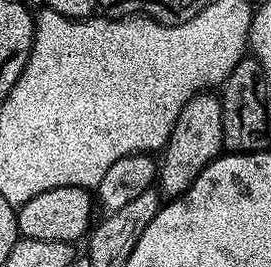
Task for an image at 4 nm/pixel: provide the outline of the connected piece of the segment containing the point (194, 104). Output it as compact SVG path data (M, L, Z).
M200 93L193 96L183 108L177 117L177 121L173 125L173 133L169 137L167 146L161 152L161 162L158 164L157 187L160 192L168 200L173 200L178 195L183 195L189 189L189 185L193 185L195 178L203 172L208 165L218 159L223 146L223 101L218 94L215 93Z

